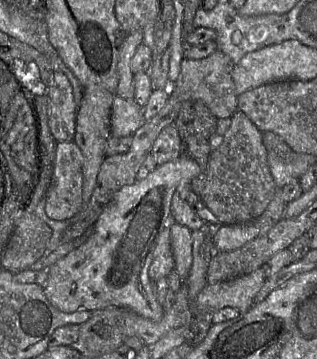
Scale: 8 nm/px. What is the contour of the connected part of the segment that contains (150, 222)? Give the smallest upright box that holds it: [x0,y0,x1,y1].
[43,155,202,320]

